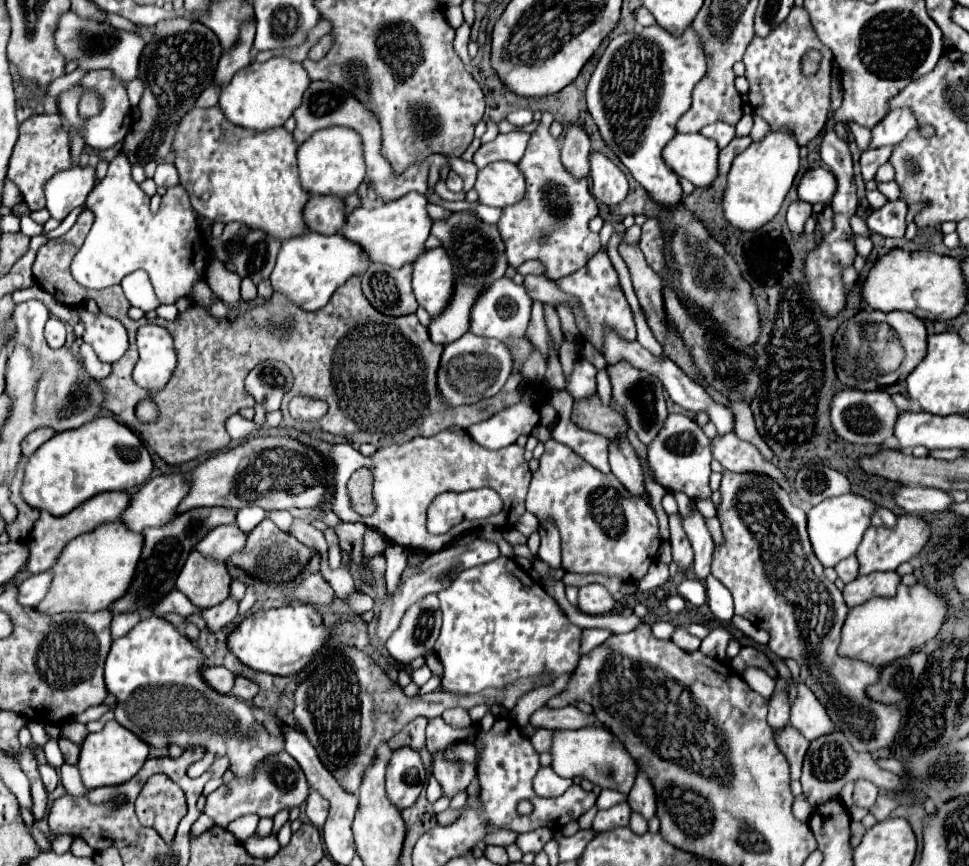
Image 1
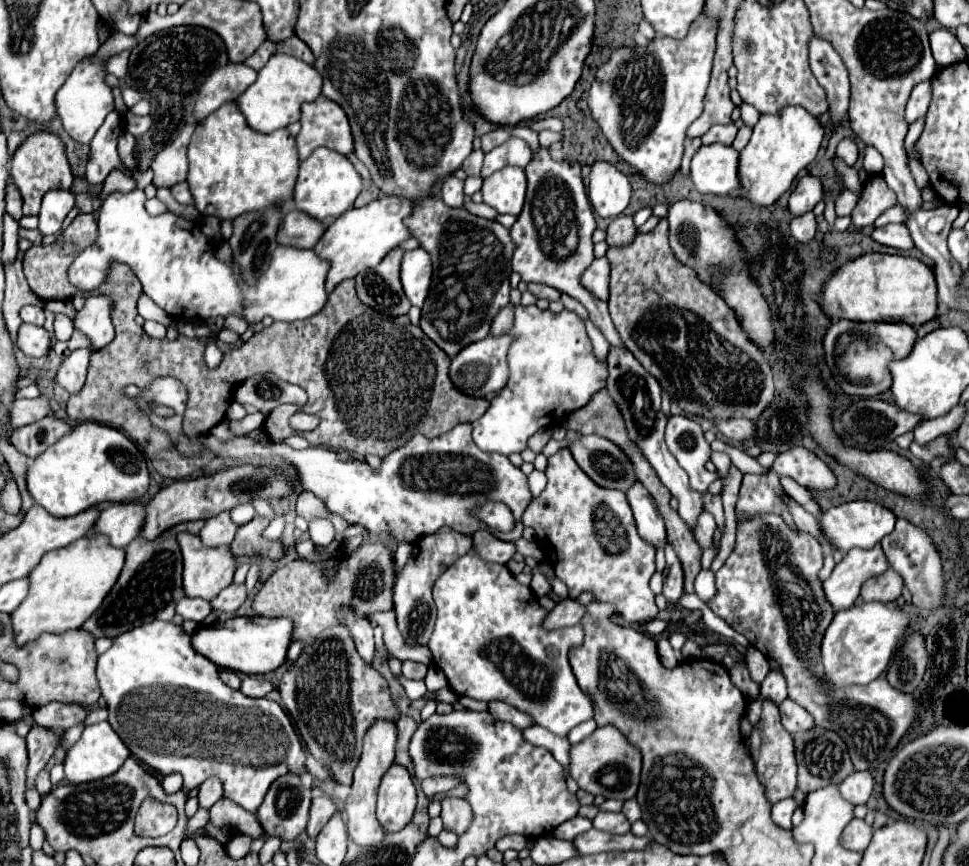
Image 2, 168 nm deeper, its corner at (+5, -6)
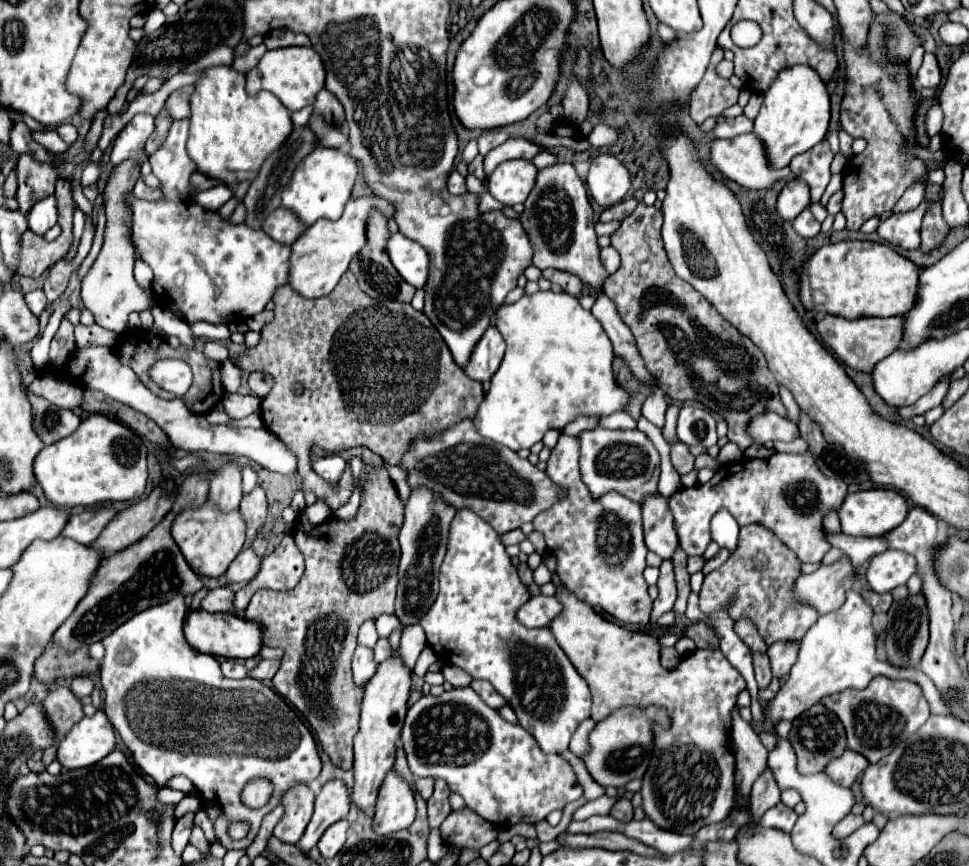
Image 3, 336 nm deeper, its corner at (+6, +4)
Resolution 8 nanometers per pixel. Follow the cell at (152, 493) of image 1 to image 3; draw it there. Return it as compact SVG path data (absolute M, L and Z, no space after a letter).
M90 508L78 514L70 514L60 536L72 538L80 544L90 544L96 540L94 536L98 536L102 528L114 518L114 514L116 512L112 508Z

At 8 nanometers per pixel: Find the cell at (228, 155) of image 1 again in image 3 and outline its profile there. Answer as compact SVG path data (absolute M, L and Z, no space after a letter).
M212 66L194 82L194 94L190 100L188 156L196 162L200 172L218 178L228 186L242 180L252 182L268 154L292 132L290 112L282 108L282 102L270 92L250 96L244 82L246 74L236 72L232 66Z

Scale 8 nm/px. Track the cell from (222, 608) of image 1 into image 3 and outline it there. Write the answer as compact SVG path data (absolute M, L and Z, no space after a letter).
M248 546L234 558L234 564L230 564L230 568L226 570L226 578L230 582L250 582L258 574L260 562L262 556L258 556L252 546Z

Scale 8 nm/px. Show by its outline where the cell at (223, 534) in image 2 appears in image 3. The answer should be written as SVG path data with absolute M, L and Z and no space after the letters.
M228 462L218 468L210 482L210 500L222 510L236 510L242 498L242 474L238 462Z

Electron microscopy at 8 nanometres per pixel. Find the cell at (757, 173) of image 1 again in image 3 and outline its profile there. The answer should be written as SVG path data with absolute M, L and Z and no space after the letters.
M804 64L784 68L764 92L762 108L754 120L754 134L764 140L770 166L784 168L796 154L802 154L824 140L830 124L830 94L826 82L814 68Z

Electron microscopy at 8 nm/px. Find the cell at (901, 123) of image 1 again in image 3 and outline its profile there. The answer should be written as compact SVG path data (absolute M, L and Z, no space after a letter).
M926 52L924 54L924 60L922 60L922 66L916 74L916 80L918 80L918 86L920 88L928 88L928 86L938 86L940 80L942 80L942 70L936 62L936 56L932 52Z

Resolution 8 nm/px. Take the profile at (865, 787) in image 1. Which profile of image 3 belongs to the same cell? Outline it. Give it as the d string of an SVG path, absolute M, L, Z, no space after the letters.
M846 748L846 752L842 752L842 756L830 760L830 764L824 768L824 772L836 784L840 784L844 788L850 788L856 782L856 778L868 768L868 764L870 762L862 754Z

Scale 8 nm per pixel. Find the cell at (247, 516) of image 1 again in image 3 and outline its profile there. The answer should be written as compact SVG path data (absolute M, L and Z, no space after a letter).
M242 466L242 482L244 482L244 494L248 494L256 486L258 474L252 470L252 466Z

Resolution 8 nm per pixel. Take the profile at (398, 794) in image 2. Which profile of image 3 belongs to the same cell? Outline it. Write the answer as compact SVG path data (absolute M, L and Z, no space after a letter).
M390 770L380 786L372 830L378 836L388 836L406 830L416 818L416 804L410 786Z

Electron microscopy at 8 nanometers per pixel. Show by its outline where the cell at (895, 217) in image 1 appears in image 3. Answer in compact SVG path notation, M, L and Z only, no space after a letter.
M923 201L914 212L890 216L878 226L880 238L904 250L918 250L920 248L920 224L928 206L929 202Z

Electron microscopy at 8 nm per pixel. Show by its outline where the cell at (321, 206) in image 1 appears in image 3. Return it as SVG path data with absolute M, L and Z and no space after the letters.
M276 208L274 212L270 212L270 216L266 216L266 220L262 224L262 230L272 240L276 240L284 246L292 246L296 242L296 238L302 234L304 226L286 208Z

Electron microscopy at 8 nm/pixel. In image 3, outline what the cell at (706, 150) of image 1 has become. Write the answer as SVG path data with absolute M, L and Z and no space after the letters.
M740 134L730 140L714 140L712 164L728 180L734 180L744 188L770 188L774 182L778 182L790 174L790 168L782 168L782 170L770 168L770 162L766 160L766 150L762 148L762 140L758 140L758 136L754 136L754 134Z

